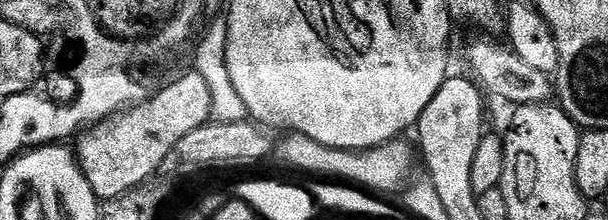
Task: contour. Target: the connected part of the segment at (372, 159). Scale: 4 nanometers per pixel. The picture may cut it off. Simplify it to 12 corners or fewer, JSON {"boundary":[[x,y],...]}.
{"boundary":[[290,132],[275,153],[301,173],[381,195],[413,173],[405,139],[332,149]]}

